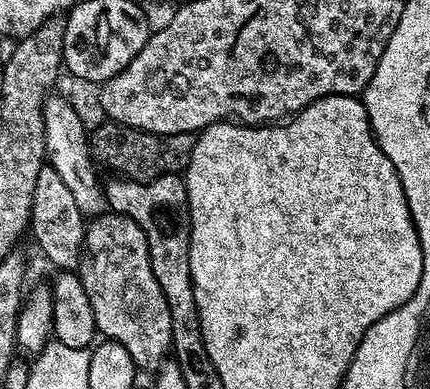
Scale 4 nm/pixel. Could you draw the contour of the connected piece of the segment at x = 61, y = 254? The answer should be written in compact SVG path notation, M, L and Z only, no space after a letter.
M43 166L38 173L38 185L34 185L34 201L32 202L31 234L36 234L36 243L40 251L58 267L61 272L75 272L81 266L84 254L84 232L86 216L78 209L74 196L62 177L54 173L54 169Z

